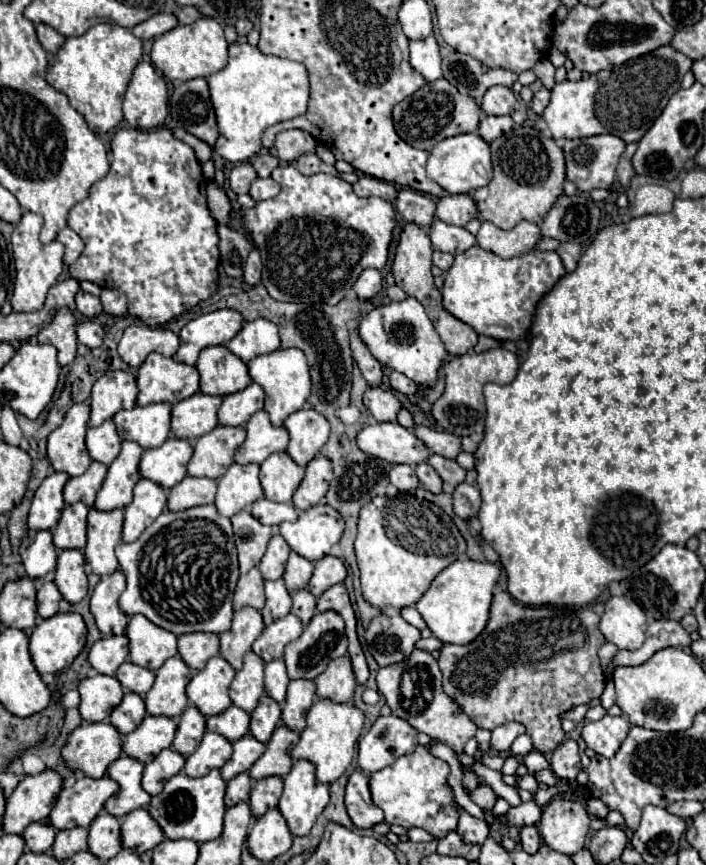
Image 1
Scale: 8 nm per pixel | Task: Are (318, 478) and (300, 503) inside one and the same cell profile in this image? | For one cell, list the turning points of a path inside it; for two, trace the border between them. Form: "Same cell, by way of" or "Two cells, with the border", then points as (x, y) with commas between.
Same cell, by way of (299, 498)

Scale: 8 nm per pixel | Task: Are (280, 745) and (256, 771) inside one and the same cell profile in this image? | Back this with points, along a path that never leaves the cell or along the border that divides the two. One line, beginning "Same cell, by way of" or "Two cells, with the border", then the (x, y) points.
Same cell, by way of (268, 756)

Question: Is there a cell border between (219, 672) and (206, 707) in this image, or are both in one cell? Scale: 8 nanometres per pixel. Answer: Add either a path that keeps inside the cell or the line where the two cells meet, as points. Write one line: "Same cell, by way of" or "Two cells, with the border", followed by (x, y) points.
Same cell, by way of (214, 690)

